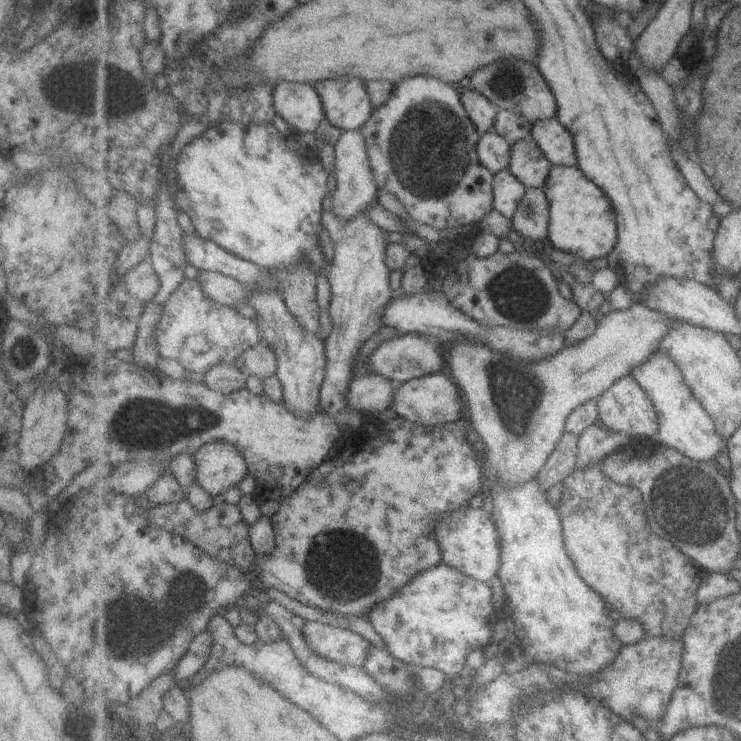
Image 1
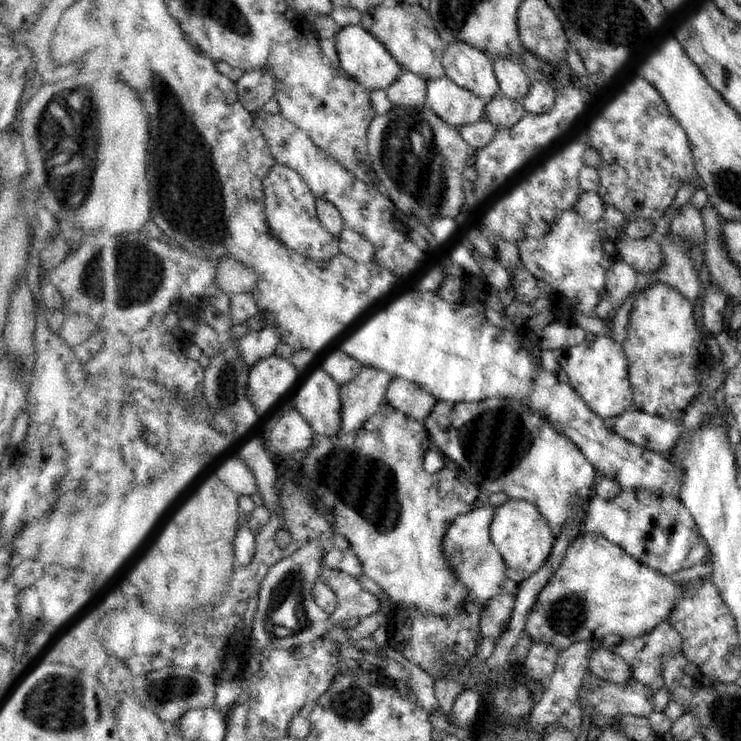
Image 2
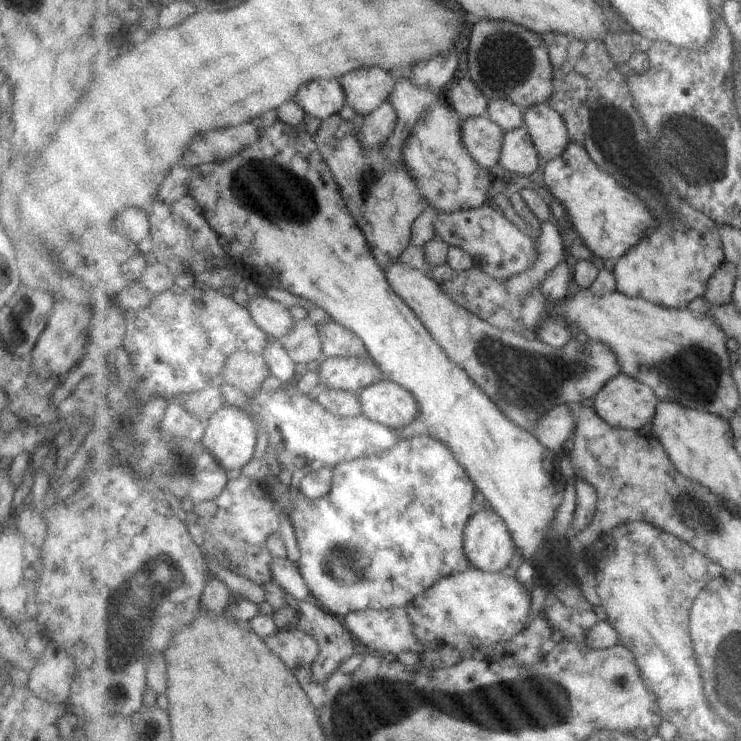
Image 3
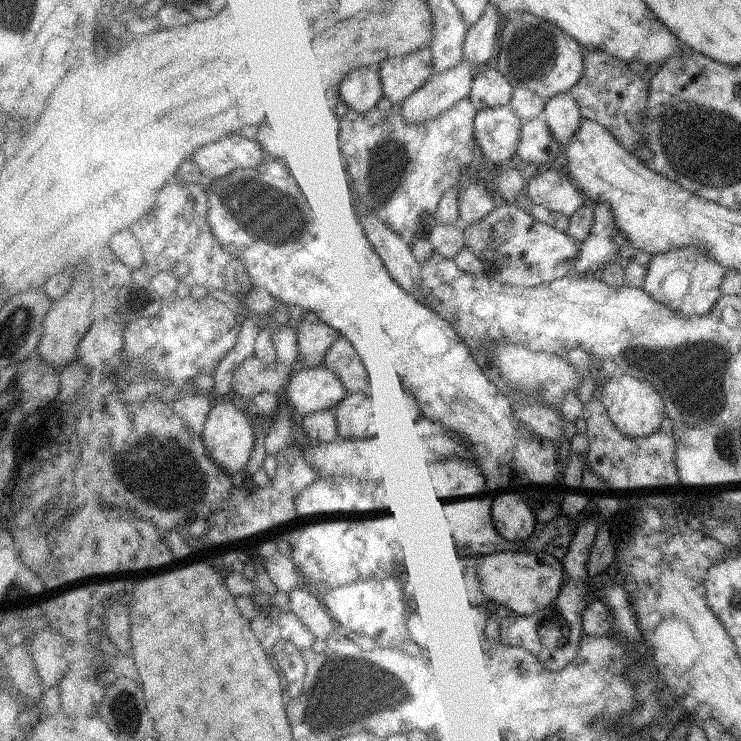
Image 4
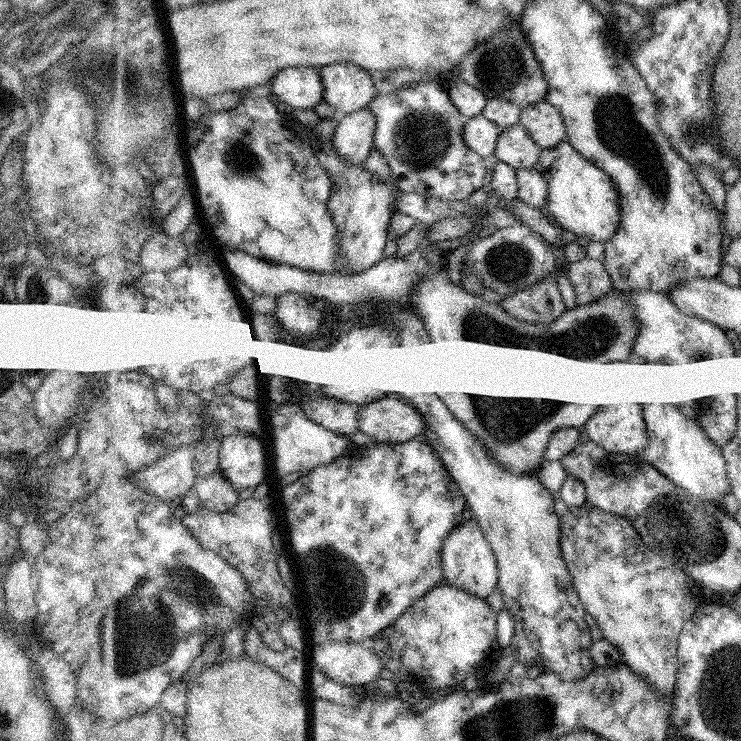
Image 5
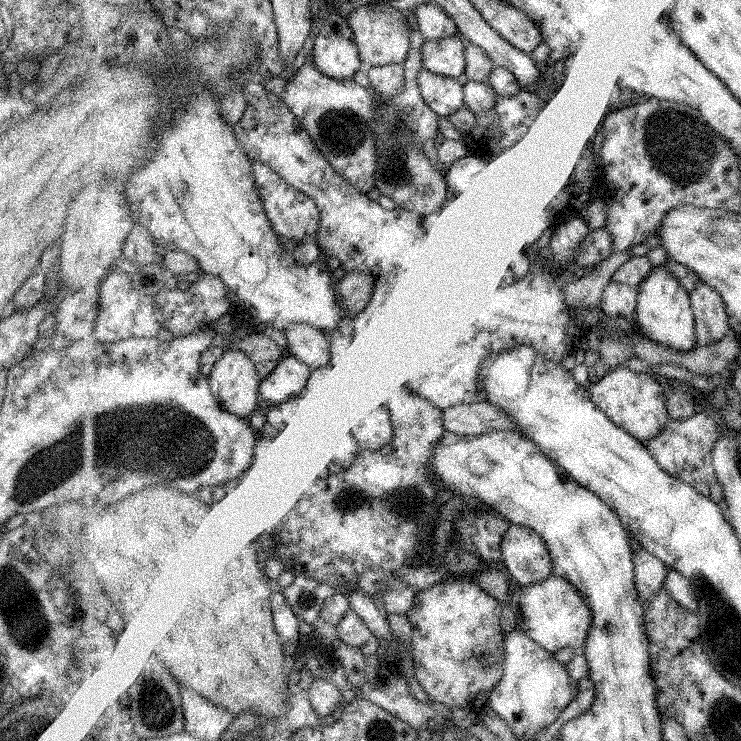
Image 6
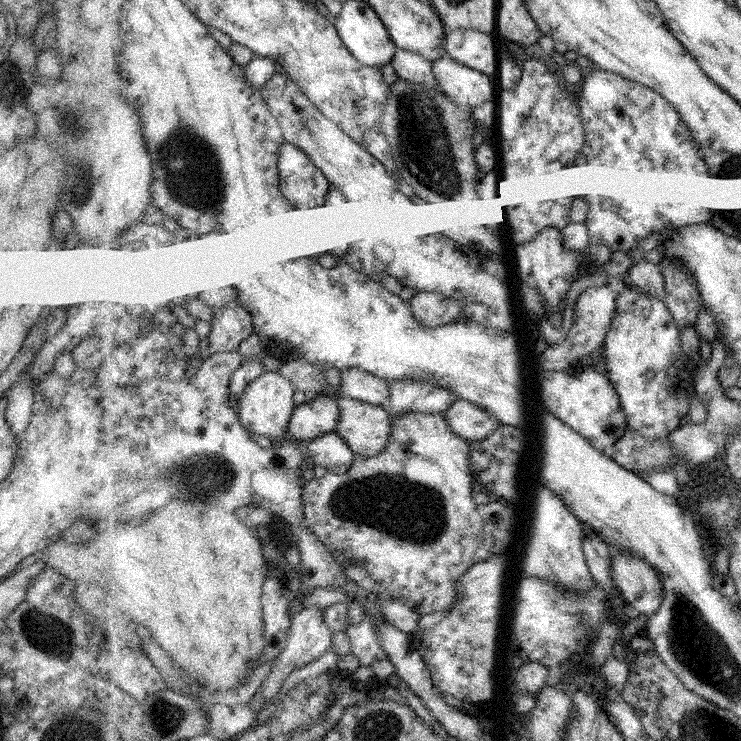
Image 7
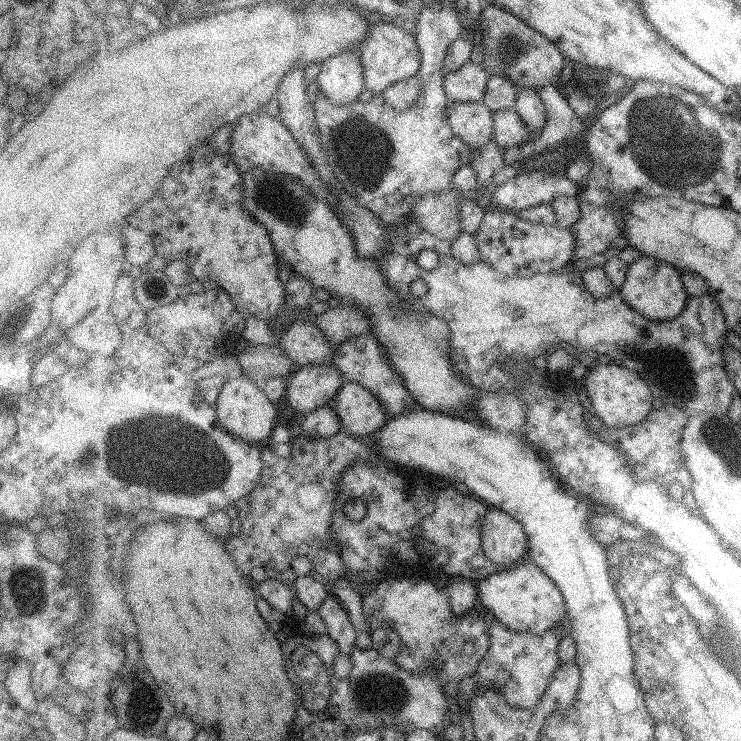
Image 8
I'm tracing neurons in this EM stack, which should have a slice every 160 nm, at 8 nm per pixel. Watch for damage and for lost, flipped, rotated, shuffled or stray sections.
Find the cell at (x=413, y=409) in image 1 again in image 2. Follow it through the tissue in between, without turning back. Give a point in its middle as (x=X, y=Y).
(x=321, y=401)

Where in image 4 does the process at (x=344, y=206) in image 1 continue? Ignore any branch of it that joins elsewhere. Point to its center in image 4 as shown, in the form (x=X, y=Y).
(x=443, y=90)

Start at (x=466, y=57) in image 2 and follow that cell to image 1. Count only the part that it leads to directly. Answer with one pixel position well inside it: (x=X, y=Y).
(x=481, y=109)

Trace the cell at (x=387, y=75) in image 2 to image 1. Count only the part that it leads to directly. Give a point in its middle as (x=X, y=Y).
(x=299, y=104)

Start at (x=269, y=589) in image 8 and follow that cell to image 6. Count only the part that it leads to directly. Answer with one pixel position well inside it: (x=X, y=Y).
(x=307, y=595)

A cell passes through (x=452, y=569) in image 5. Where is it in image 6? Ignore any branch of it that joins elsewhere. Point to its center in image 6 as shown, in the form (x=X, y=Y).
(x=524, y=551)

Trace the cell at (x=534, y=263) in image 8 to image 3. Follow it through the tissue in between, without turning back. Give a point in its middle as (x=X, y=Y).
(x=499, y=247)

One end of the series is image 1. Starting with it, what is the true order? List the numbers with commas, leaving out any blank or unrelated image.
1, 5, 3, 4, 8, 6, 7, 2

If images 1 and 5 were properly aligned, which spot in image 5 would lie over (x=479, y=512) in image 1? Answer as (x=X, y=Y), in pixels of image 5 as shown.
(x=467, y=527)

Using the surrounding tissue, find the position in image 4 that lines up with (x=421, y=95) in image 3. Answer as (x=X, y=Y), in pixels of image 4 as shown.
(x=446, y=93)

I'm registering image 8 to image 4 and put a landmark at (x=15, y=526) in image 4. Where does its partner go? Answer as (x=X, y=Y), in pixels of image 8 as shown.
(x=24, y=513)

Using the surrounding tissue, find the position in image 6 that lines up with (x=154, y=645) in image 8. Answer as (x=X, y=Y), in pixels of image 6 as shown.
(x=166, y=654)

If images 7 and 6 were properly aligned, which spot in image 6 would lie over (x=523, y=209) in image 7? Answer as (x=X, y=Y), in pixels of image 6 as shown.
(x=565, y=214)

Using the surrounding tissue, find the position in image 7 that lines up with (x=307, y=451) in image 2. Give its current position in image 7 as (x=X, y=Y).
(x=336, y=478)

